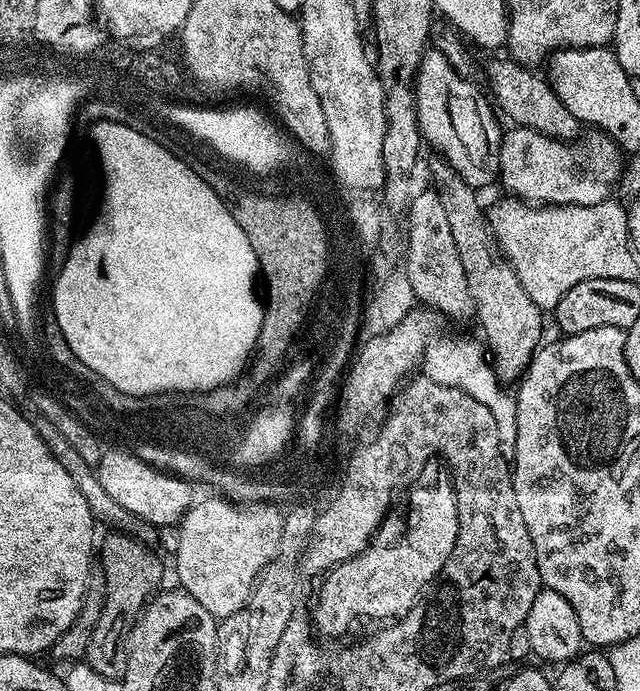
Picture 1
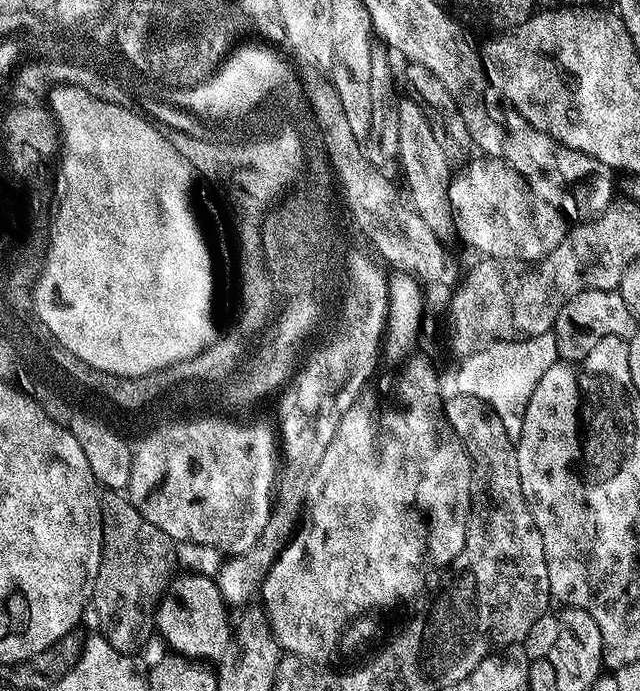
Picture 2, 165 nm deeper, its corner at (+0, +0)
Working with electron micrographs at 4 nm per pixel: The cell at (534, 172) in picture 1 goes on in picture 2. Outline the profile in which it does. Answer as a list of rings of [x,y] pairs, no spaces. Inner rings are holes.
[[[480,156],[473,159],[465,169],[466,174],[457,173],[449,181],[448,196],[451,198],[453,225],[459,236],[481,255],[510,260],[536,260],[552,252],[562,242],[568,229],[568,220],[552,205],[536,202],[531,188],[513,167],[504,160]]]

